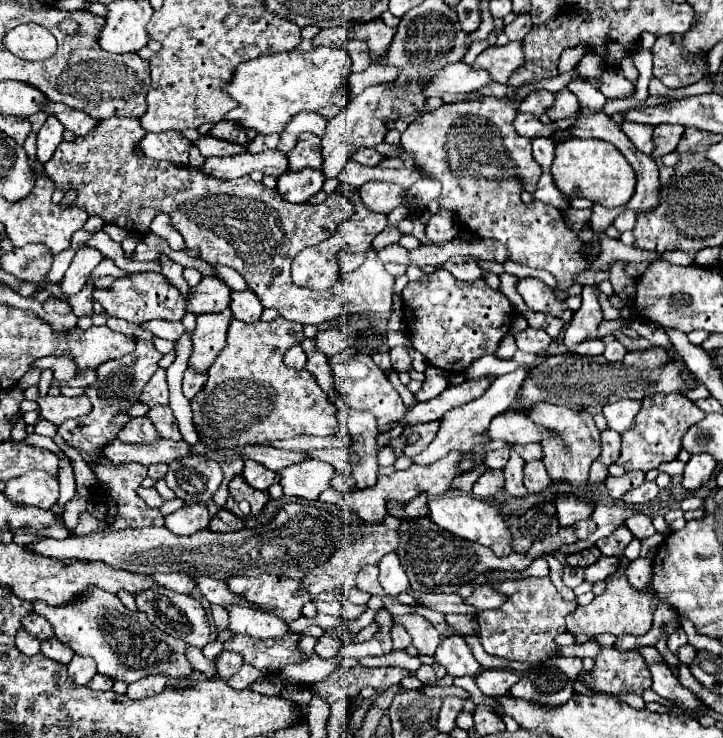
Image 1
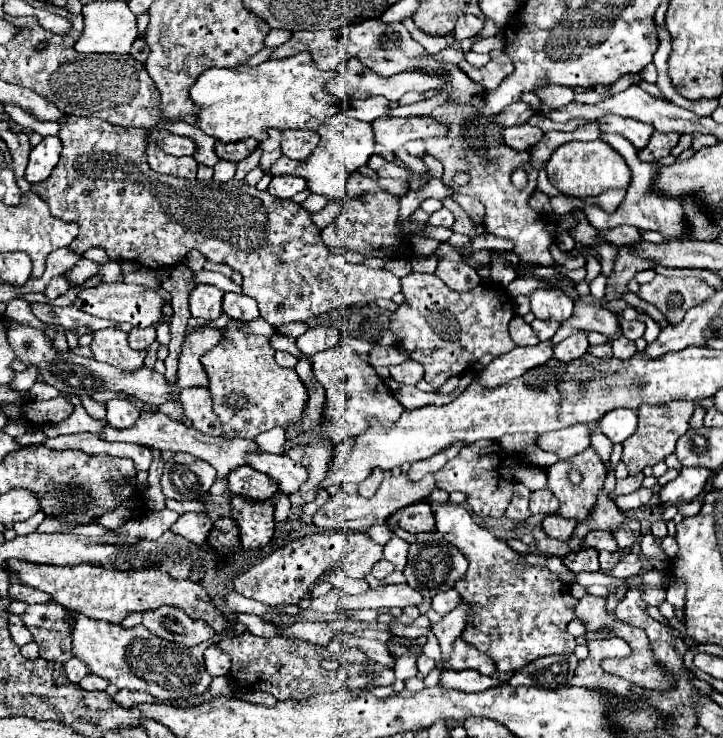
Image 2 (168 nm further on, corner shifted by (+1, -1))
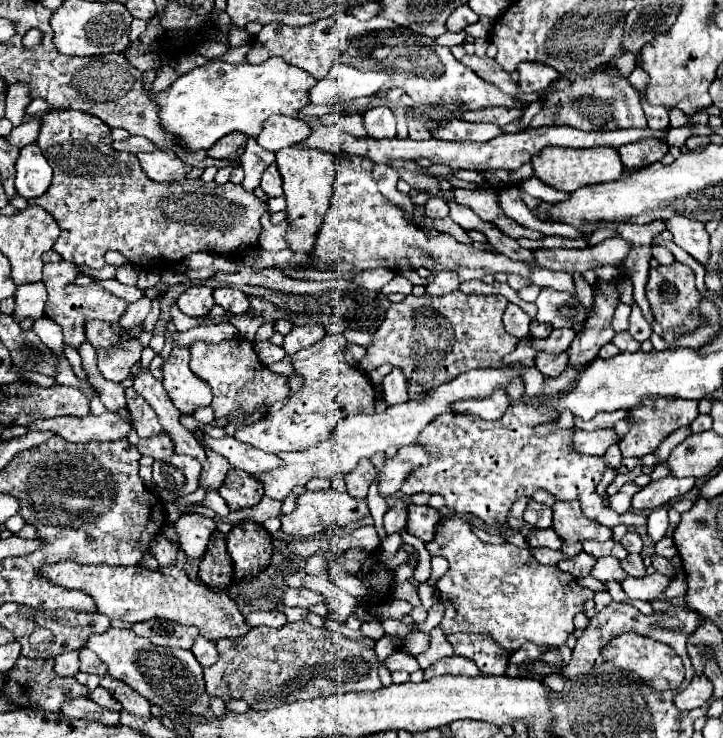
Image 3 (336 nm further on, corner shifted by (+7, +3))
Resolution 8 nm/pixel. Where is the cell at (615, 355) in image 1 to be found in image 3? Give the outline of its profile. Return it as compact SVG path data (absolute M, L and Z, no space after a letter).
M628 332L616 334L612 342L614 342L622 352L624 352L624 350L628 350L628 352L638 352L638 348L640 348L640 342L636 342Z

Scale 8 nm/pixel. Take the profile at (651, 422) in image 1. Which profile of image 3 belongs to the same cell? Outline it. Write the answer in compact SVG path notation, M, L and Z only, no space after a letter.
M650 396L644 398L636 408L630 410L632 426L630 432L624 436L624 440L618 444L624 458L640 458L646 454L652 454L664 438L668 438L674 430L682 426L690 426L690 422L698 416L698 400L684 400L684 398L660 398Z

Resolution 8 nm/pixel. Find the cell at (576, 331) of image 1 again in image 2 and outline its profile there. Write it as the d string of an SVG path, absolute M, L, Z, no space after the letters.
M578 330L572 336L568 336L566 340L562 340L556 348L554 348L554 358L560 362L570 362L574 358L580 358L582 354L586 354L588 350L588 332Z

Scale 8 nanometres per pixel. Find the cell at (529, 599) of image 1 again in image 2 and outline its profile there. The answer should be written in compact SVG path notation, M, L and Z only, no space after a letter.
M438 504L434 506L434 518L436 530L470 562L464 580L456 584L462 600L474 604L472 616L462 632L466 642L492 658L500 672L516 672L550 654L574 652L576 642L566 636L564 630L574 618L578 600L556 574L548 568L522 568L518 564L518 552L504 540L496 538L488 528L478 526L474 516L462 504Z

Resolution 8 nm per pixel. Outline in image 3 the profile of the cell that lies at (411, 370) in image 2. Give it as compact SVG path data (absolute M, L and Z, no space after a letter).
M394 368L382 382L382 392L384 392L384 402L388 406L400 404L408 400L408 382L404 380L404 374Z

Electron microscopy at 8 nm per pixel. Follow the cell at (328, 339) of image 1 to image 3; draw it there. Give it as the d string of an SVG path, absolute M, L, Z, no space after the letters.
M306 324L306 326L294 326L286 336L284 336L284 352L286 354L294 354L302 348L308 348L312 344L316 344L320 338L324 338L324 328L316 326L316 324Z

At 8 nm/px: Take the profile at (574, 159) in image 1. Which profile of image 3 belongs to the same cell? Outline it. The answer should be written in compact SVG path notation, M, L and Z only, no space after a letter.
M548 146L536 156L532 156L534 174L548 186L562 190L562 192L574 192L580 186L600 184L600 182L612 182L618 180L624 172L624 166L620 162L620 156L614 148L556 148Z

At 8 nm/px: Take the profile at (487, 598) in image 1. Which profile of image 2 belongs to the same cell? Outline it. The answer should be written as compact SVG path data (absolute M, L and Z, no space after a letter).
M460 602L452 612L448 612L438 624L432 626L432 632L438 638L440 648L442 648L442 662L446 660L446 656L450 656L452 642L462 634L462 628L466 626L470 612L472 612L470 604Z

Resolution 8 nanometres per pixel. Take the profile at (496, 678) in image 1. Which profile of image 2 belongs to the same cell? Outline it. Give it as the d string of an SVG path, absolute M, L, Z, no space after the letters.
M444 670L442 676L440 676L440 686L450 688L450 690L458 690L458 692L482 692L486 688L494 688L494 686L500 686L500 684L502 684L500 678L482 676L474 670L468 670L468 672Z

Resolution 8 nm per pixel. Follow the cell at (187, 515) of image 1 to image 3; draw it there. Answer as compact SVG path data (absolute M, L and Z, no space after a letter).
M184 514L174 526L180 538L180 550L184 550L190 558L202 558L212 532L216 530L216 522L200 514Z

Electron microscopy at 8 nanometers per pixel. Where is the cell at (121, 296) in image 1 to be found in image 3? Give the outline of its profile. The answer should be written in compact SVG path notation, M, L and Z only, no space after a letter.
M44 270L44 286L48 290L48 300L44 306L44 314L46 318L50 318L52 322L56 322L62 332L64 332L64 344L72 346L74 350L80 350L80 346L86 342L86 334L84 334L84 326L88 320L104 320L104 322L118 322L120 316L124 314L126 308L126 300L114 296L112 292L100 288L96 282L86 284L86 286L78 286L78 284L68 284L68 286L60 286L60 284L52 284L46 282L46 270Z

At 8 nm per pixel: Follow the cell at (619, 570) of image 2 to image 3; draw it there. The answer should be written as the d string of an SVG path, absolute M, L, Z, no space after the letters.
M628 554L628 558L622 562L622 568L624 568L626 574L632 576L632 578L642 578L642 576L646 576L646 566L644 566L640 554Z

